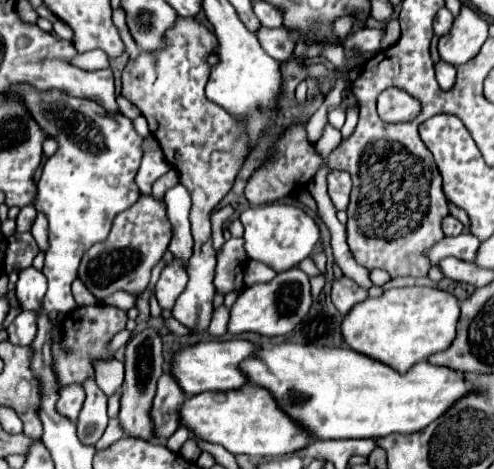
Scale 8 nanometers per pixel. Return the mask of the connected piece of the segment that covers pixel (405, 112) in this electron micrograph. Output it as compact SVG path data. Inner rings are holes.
M388 88L378 96L378 114L384 122L410 122L420 114L420 102L402 88Z

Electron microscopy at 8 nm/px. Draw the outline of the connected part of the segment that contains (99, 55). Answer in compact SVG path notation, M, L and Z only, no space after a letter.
M100 50L76 54L72 58L72 66L82 68L82 70L102 70L102 68L108 68L108 56L104 56L104 52Z

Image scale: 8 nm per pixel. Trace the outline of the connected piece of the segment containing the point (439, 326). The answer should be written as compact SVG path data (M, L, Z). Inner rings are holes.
M390 288L380 298L366 298L364 302L356 304L344 316L340 332L342 332L344 344L350 350L364 354L372 360L378 360L378 362L394 368L396 372L404 374L404 372L408 372L408 368L412 368L412 364L428 360L428 356L442 352L444 348L448 348L448 344L452 344L452 340L456 336L456 320L458 318L460 318L458 300L444 290L438 290L438 288Z

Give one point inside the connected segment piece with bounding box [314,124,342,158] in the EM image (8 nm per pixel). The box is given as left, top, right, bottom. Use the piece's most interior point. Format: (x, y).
(330, 139)

